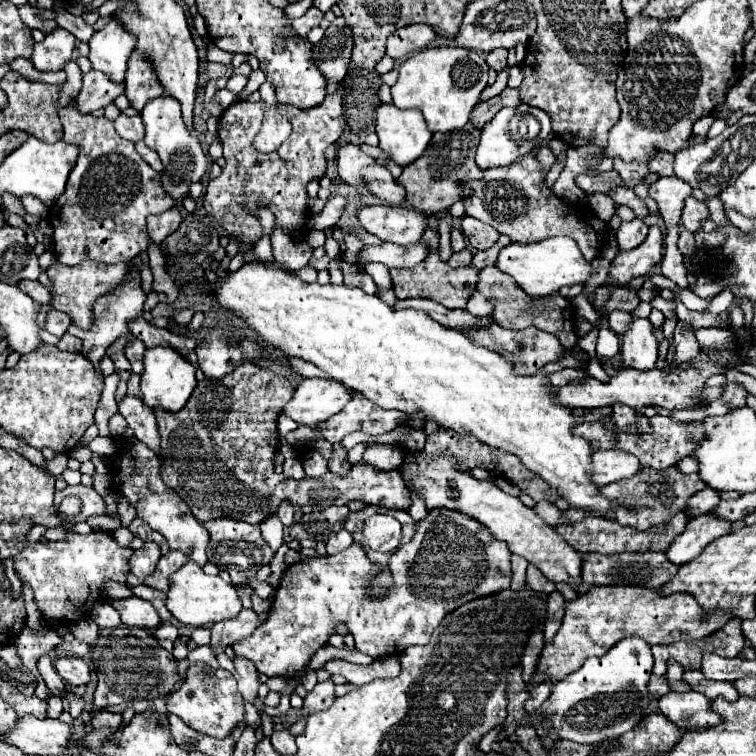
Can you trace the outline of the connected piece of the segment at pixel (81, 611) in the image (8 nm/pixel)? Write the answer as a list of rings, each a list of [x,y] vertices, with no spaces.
[[[92,531],[88,535],[78,535],[78,533],[66,533],[68,537],[64,541],[56,543],[30,543],[26,545],[16,557],[14,557],[14,569],[18,577],[30,585],[34,591],[34,603],[42,617],[46,621],[78,621],[90,613],[90,609],[100,601],[102,587],[106,581],[116,581],[116,583],[126,583],[128,577],[128,559],[132,555],[132,549],[120,547],[106,531]]]

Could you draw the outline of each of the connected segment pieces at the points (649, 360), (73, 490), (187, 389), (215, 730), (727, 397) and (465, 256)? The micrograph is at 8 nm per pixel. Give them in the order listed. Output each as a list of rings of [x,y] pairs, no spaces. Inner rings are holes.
[[[632,319],[630,333],[624,333],[620,349],[624,367],[638,371],[652,371],[658,359],[658,341],[652,335],[652,323],[648,319]]]
[[[74,485],[74,487],[66,487],[64,491],[56,491],[54,495],[54,507],[60,507],[60,501],[66,495],[78,495],[82,501],[82,513],[76,517],[76,523],[86,521],[88,517],[96,517],[96,515],[106,515],[106,503],[102,499],[102,495],[98,495],[94,491],[94,487],[84,487],[84,485]]]
[[[170,347],[148,349],[146,357],[144,357],[144,373],[142,373],[142,381],[140,381],[144,405],[148,405],[150,409],[160,407],[170,413],[180,411],[196,387],[194,373],[196,373],[196,369],[184,357],[178,357]]]
[[[190,667],[186,671],[184,685],[168,697],[166,707],[192,729],[216,739],[228,737],[244,721],[244,699],[236,689],[234,675],[224,669],[212,669],[212,673],[204,673],[198,667]]]
[[[726,383],[722,387],[720,399],[724,399],[730,405],[730,411],[734,411],[734,409],[740,409],[740,407],[746,405],[746,395],[748,395],[748,391],[742,385],[738,385],[738,383]]]
[[[464,249],[460,253],[452,253],[452,257],[448,259],[448,265],[450,267],[466,267],[466,265],[470,265],[470,261],[472,261],[472,253],[468,249]]]

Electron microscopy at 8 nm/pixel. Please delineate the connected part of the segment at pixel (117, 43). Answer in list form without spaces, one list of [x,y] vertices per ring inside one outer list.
[[[114,19],[102,29],[96,31],[90,39],[90,63],[94,71],[108,75],[114,83],[122,83],[130,55],[134,51],[134,37],[126,33]]]

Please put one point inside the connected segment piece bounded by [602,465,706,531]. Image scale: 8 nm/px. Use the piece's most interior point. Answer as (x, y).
(659, 495)

